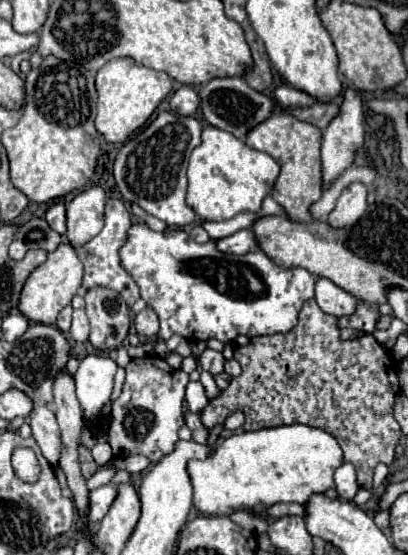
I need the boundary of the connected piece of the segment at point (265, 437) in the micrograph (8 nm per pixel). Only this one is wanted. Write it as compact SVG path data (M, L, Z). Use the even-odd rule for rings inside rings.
M290 424L242 432L218 442L206 460L190 460L188 474L194 488L194 508L204 516L228 516L238 510L266 512L272 504L306 504L310 494L334 488L334 470L344 462L334 436L306 424Z

